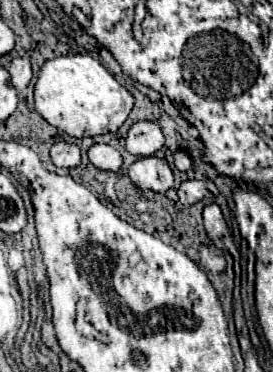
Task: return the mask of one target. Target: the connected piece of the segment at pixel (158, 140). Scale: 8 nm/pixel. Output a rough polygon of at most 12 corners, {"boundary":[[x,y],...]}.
{"boundary":[[137,121],[127,133],[127,151],[155,155],[165,143],[161,127]]}

